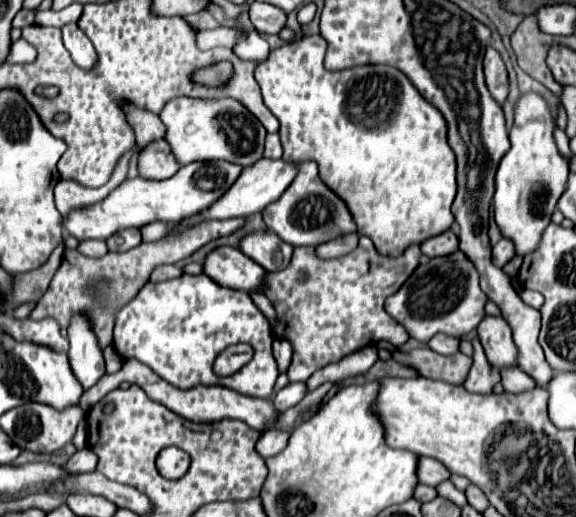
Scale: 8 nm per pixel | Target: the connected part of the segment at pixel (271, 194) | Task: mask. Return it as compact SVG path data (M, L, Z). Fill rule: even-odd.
M262 158L262 162L258 162L258 166L244 168L242 174L238 176L238 180L234 182L234 186L230 186L230 190L206 214L200 214L198 218L182 220L178 224L194 224L194 222L200 222L206 218L240 218L240 216L250 216L254 212L260 212L282 196L282 192L292 184L296 174L298 174L298 162L286 162L284 158L278 158L278 160Z

